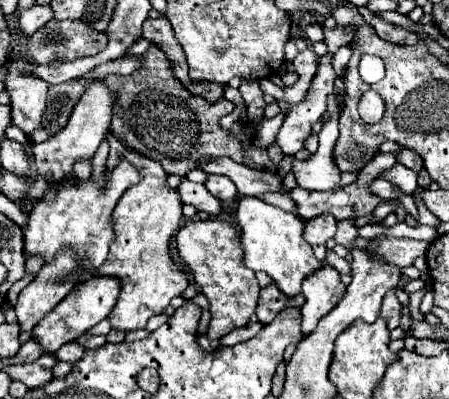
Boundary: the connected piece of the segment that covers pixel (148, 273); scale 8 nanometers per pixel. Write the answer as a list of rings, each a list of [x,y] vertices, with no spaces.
[[[108,132],[110,140],[110,156],[108,156],[108,168],[112,170],[120,156],[124,156],[130,164],[134,164],[140,172],[140,182],[126,190],[116,204],[112,212],[112,224],[114,224],[114,244],[110,246],[108,260],[100,268],[92,268],[88,260],[84,262],[86,270],[90,270],[94,276],[112,276],[120,280],[120,296],[114,306],[114,310],[108,314],[112,330],[120,332],[132,332],[138,328],[146,328],[146,322],[162,314],[170,300],[176,296],[182,296],[182,292],[188,286],[188,278],[182,270],[178,270],[170,258],[170,238],[180,226],[182,218],[182,202],[176,190],[166,186],[166,172],[160,168],[158,162],[138,154],[128,152],[126,146]]]

